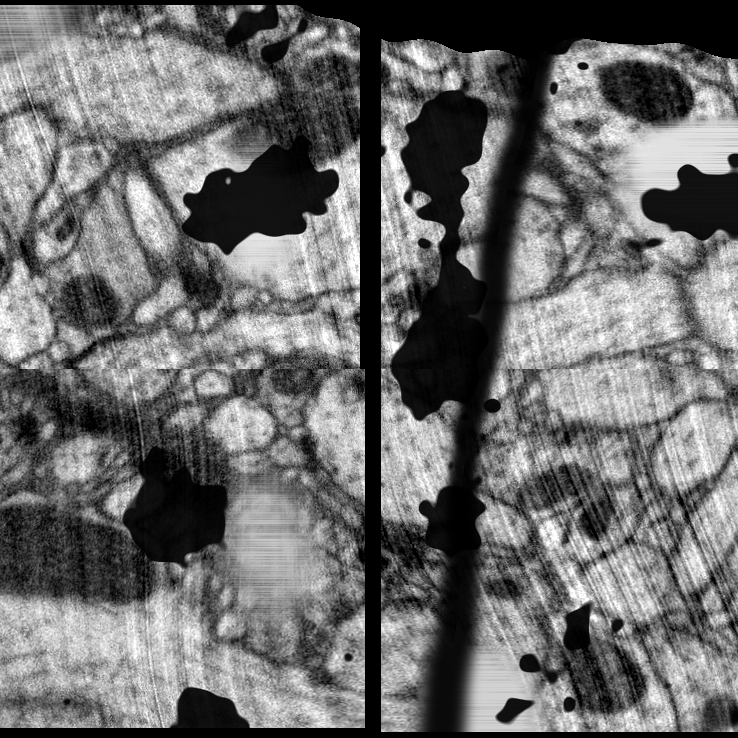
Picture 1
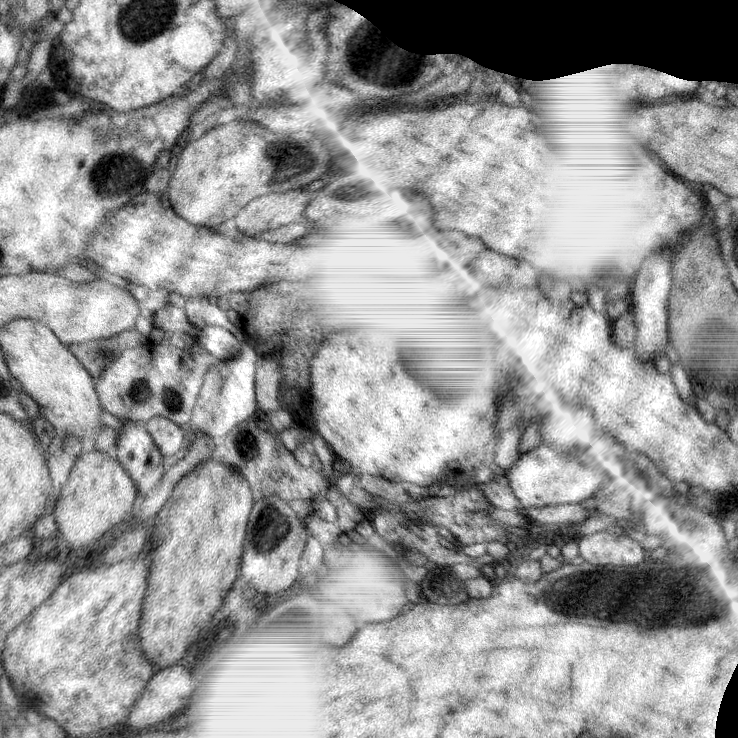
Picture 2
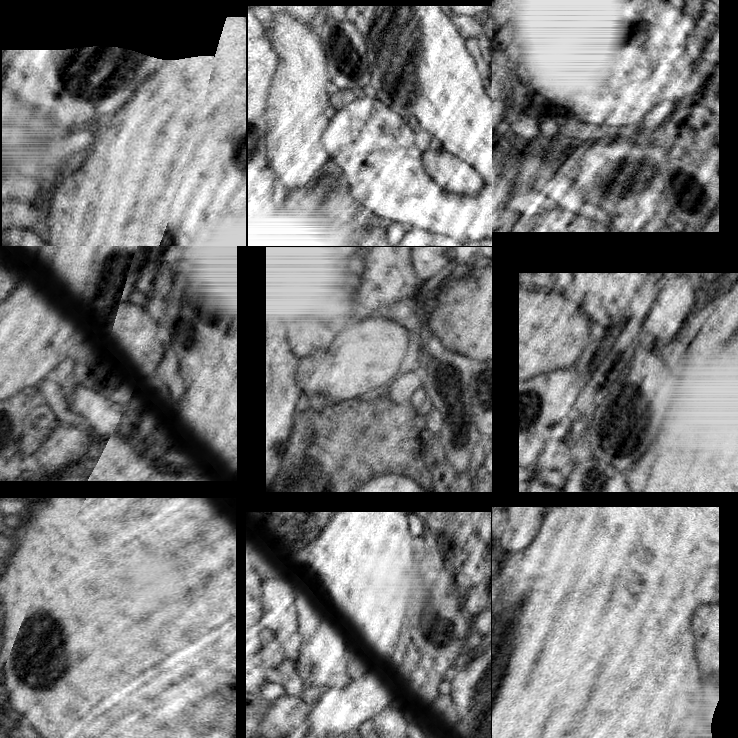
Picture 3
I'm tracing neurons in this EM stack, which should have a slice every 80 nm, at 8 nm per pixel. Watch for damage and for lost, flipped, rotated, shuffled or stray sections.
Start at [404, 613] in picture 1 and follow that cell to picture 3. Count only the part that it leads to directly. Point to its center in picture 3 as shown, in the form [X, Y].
[525, 518]

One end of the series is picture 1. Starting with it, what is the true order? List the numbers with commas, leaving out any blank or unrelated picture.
1, 2, 3

